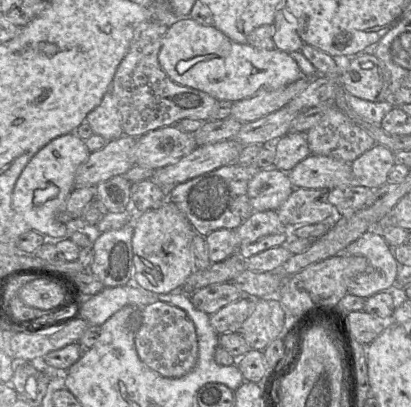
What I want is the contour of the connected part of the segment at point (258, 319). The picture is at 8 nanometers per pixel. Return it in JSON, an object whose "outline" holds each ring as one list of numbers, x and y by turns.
{"outline":[[259,299,238,332,250,349,264,350,277,337,284,339,285,318,286,310,278,299]]}

